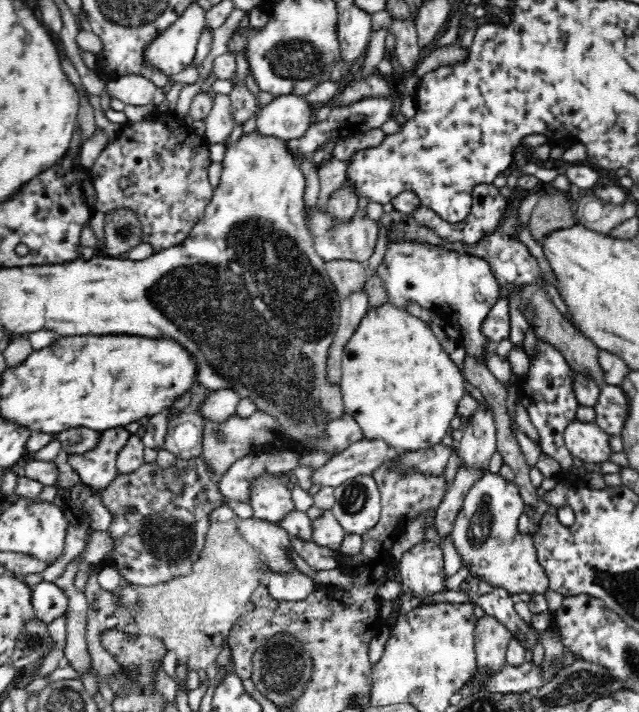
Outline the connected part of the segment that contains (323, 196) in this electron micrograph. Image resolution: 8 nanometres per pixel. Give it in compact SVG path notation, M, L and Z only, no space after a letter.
M326 157L322 165L318 166L320 192L318 194L317 208L326 212L330 196L345 182L349 163L336 160L334 157Z

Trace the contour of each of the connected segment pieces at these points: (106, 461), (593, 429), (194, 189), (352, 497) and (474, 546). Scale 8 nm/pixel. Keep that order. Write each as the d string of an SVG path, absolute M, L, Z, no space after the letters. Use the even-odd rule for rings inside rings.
M124 427L101 431L96 448L84 454L68 454L67 460L80 476L82 484L91 487L99 495L100 490L110 486L118 476L116 458L126 444L127 433Z
M576 418L566 425L565 431L564 443L573 457L590 463L609 461L609 434L595 421L582 422Z
M160 111L150 119L127 121L120 136L108 143L91 168L98 197L95 211L134 210L143 229L141 242L152 245L154 253L182 244L214 196L208 180L209 145L204 135L195 133L174 112ZM121 178L130 180L128 188L120 188Z
M358 475L339 484L332 513L346 533L362 536L369 531L381 515L381 496L373 475Z
M486 472L464 496L462 508L450 532L462 566L468 567L469 574L474 573L490 585L506 589L515 597L522 592L543 595L549 588L548 577L537 561L533 535L517 527L524 507L523 498L514 481L504 479L500 473Z

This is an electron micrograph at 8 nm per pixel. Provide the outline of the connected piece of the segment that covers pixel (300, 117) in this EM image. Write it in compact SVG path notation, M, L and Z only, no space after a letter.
M298 95L274 97L255 115L255 130L264 136L274 136L282 140L300 138L313 122L310 107L304 97Z

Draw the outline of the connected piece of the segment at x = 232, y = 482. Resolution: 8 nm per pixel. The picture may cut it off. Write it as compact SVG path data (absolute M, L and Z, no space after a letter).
M286 446L278 452L243 456L217 479L219 491L225 498L249 503L249 488L256 475L294 470L300 464L301 455L299 449Z

